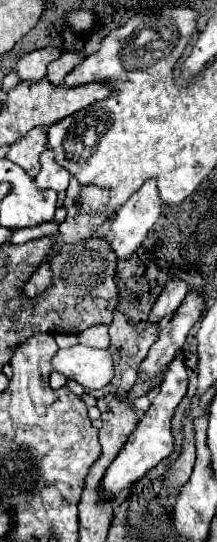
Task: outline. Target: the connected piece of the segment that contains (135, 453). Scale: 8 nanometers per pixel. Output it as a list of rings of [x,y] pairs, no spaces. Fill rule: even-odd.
[[[177,353],[177,357],[169,363],[169,367],[165,371],[163,383],[161,383],[161,387],[159,387],[159,391],[157,391],[157,395],[153,399],[151,409],[141,417],[139,425],[129,435],[125,447],[121,449],[117,459],[109,465],[109,469],[107,469],[105,477],[103,477],[103,483],[101,483],[101,489],[103,489],[105,495],[115,499],[115,495],[129,489],[151,467],[155,467],[159,461],[169,457],[169,453],[173,451],[173,445],[175,445],[173,435],[171,435],[171,419],[173,419],[173,413],[175,413],[177,405],[181,403],[181,399],[187,393],[187,383],[189,383],[189,379],[187,379],[187,369],[185,369],[185,357],[183,357],[183,353]]]

